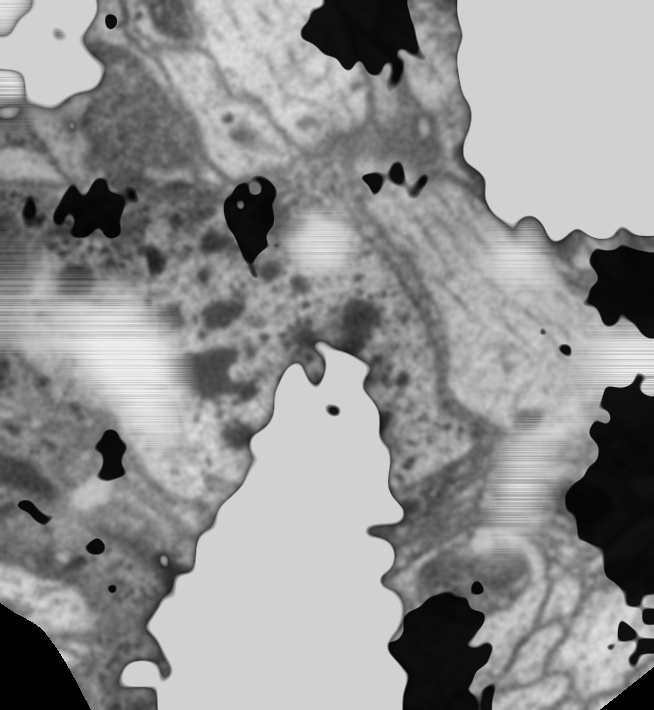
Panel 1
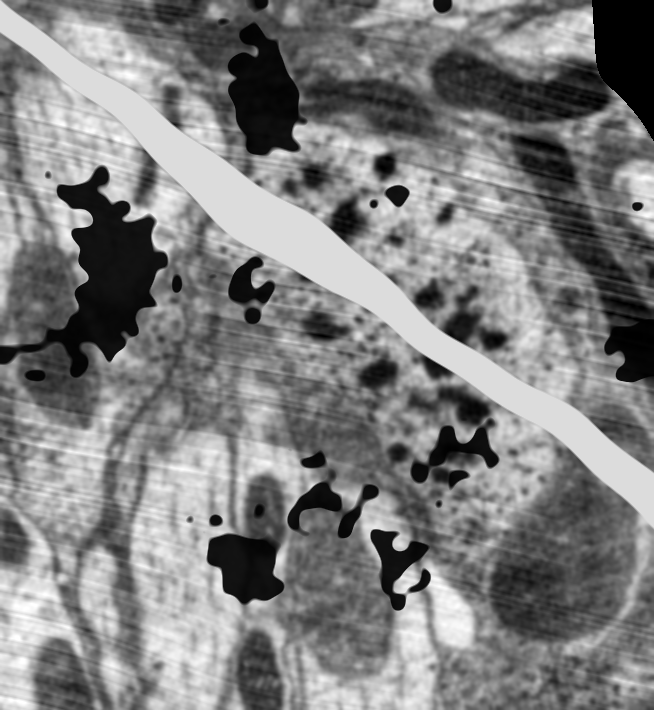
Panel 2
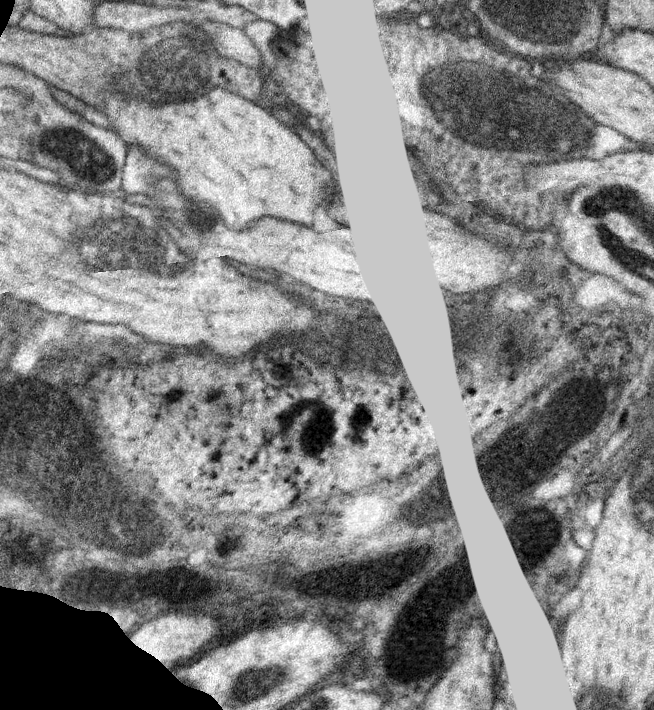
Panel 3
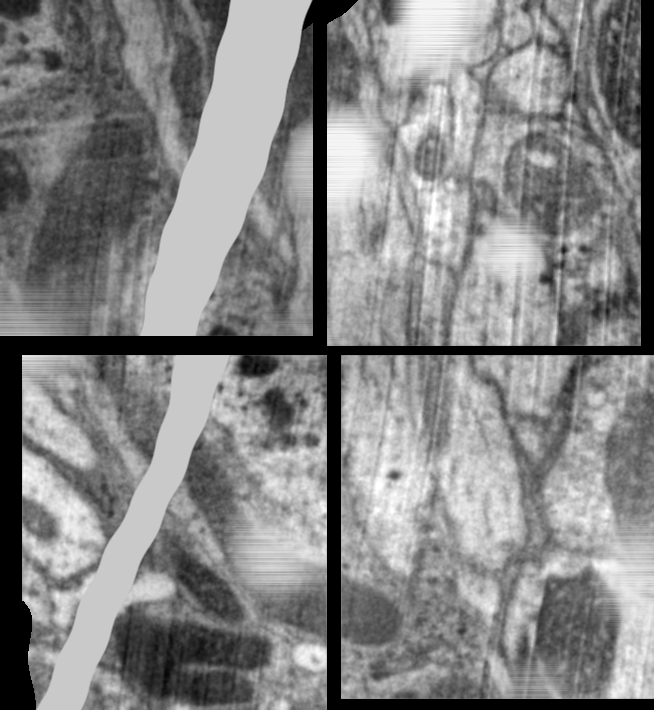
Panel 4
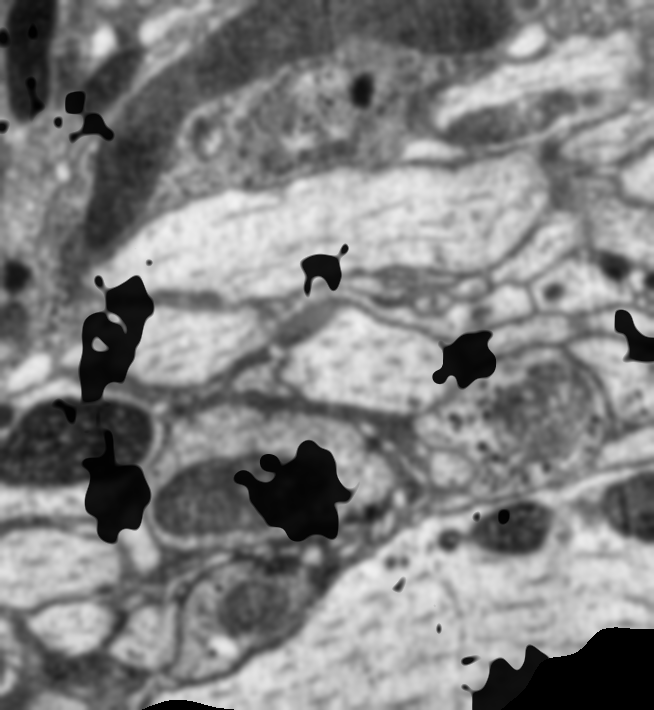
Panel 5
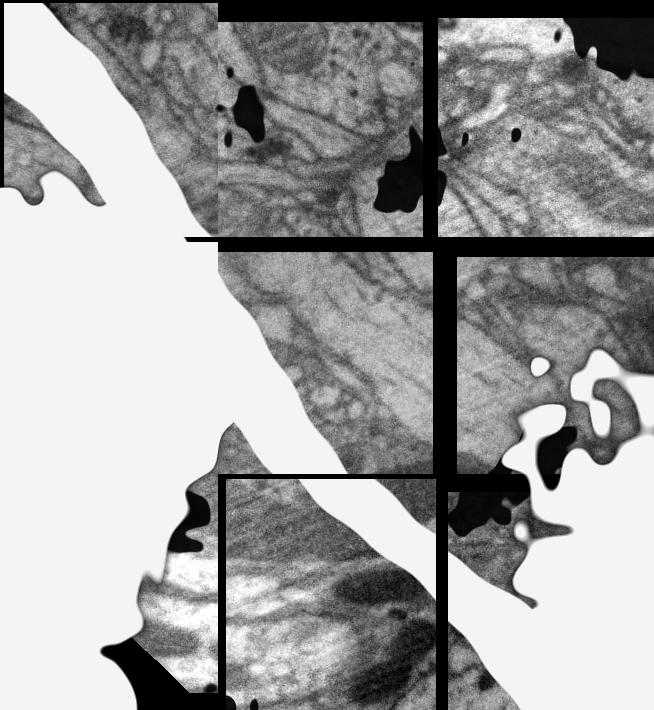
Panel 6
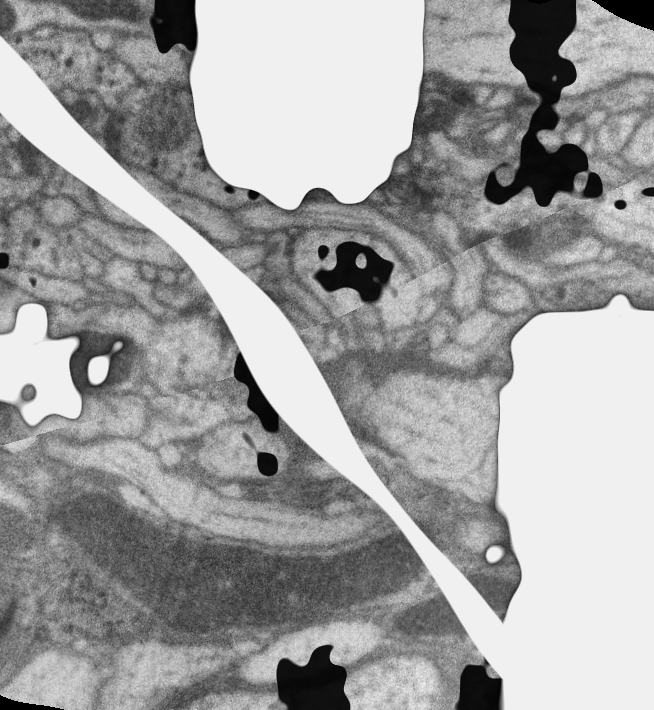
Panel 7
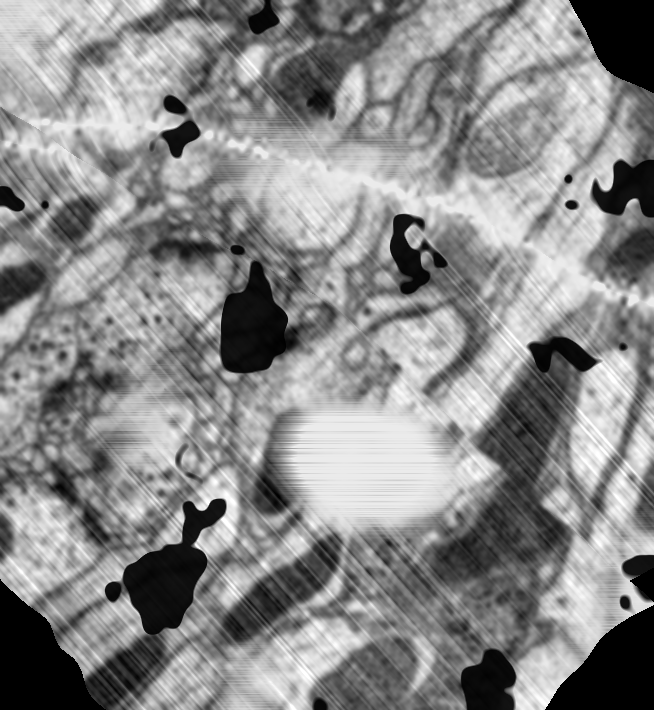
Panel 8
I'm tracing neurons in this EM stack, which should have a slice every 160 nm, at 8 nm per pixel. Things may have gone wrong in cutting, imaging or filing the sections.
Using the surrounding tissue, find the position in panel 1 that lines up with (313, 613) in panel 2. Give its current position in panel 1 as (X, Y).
(163, 101)

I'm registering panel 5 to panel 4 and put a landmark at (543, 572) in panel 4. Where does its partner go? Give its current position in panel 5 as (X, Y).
(156, 395)

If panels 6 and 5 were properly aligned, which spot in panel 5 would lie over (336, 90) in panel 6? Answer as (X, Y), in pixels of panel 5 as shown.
(466, 411)

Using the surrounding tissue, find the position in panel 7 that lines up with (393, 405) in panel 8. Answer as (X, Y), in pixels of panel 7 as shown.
(238, 429)

